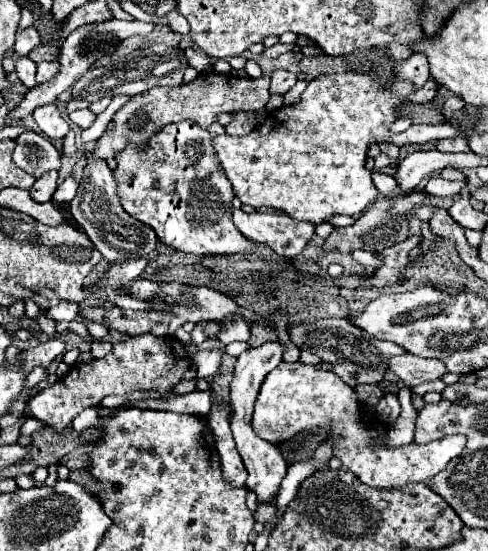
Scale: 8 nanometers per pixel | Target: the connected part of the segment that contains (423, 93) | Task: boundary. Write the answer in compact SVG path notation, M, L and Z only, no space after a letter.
M429 79L421 89L417 89L417 91L409 97L409 101L411 101L411 103L431 103L431 101L435 99L435 95L437 95L437 83L435 83L433 79Z

